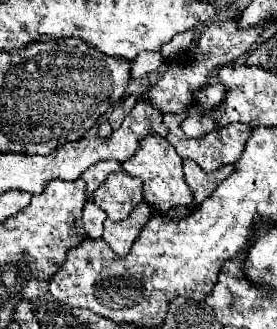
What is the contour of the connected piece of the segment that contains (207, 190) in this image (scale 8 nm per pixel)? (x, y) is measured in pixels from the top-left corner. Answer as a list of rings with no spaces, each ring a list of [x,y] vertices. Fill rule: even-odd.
[[[183,160],[183,172],[185,172],[185,180],[189,182],[189,188],[193,190],[193,198],[197,204],[201,204],[205,198],[209,198],[217,184],[223,182],[231,172],[233,166],[221,166],[213,172],[203,172],[193,160]]]

